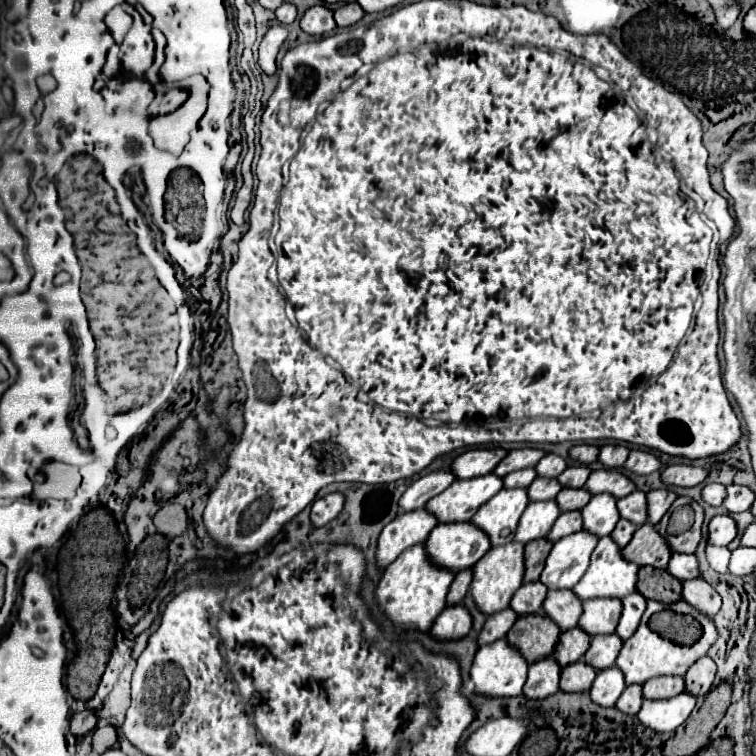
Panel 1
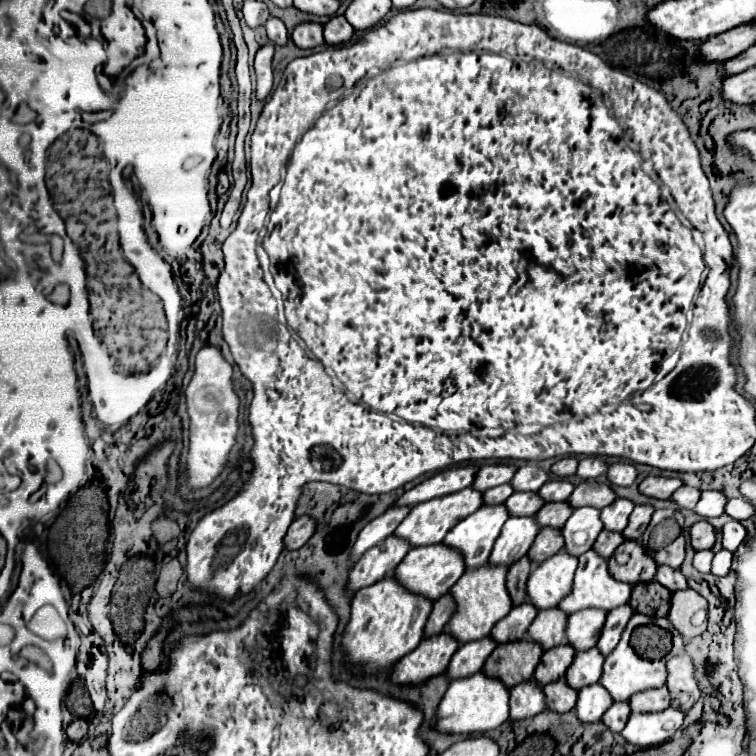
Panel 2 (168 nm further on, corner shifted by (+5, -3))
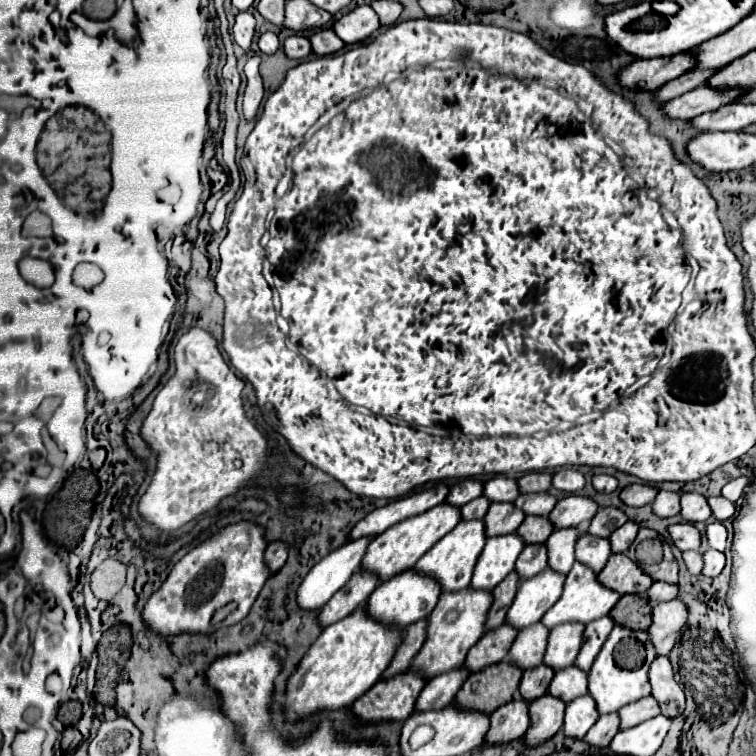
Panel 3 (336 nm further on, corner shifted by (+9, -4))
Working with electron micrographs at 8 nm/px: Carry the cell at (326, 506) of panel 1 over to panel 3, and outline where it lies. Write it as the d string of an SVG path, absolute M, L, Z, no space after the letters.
M272 541L266 549L266 561L270 567L270 573L276 573L288 559L288 543L286 541Z

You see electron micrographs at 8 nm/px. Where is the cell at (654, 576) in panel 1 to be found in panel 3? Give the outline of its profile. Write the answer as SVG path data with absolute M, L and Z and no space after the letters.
M624 595L620 605L612 609L612 619L628 629L648 629L652 623L652 605L646 597Z

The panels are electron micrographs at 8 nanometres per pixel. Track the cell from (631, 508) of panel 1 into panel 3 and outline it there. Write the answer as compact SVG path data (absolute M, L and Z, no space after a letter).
M604 507L592 519L592 523L588 527L588 533L596 535L596 537L610 537L626 521L628 521L628 517L626 517L626 513L622 509L618 509L618 507Z

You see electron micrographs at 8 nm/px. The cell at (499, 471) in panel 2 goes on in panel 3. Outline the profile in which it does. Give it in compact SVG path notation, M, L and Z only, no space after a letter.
M462 479L462 481L458 481L458 483L450 489L450 495L448 495L446 501L452 503L452 505L462 507L462 505L466 505L468 501L480 497L480 495L482 495L482 489L484 489L484 481L480 481L480 479Z

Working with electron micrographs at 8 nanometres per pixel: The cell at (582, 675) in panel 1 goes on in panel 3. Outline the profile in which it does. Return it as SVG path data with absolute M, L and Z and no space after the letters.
M548 693L534 699L530 703L530 727L528 727L528 733L524 735L528 745L536 747L546 739L554 737L562 727L564 709L566 709L566 703L556 697L550 697Z

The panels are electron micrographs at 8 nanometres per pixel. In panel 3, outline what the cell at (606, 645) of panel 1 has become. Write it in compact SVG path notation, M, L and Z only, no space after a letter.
M570 665L566 669L558 669L554 673L550 687L548 687L548 693L568 703L568 701L588 693L588 673L578 669L576 665Z

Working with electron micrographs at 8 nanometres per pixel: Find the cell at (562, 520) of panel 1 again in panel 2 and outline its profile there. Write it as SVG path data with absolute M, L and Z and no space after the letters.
M542 528L538 532L532 548L528 550L528 558L532 562L542 562L544 558L554 556L562 548L564 548L564 538L562 538L560 530L556 530L556 528Z

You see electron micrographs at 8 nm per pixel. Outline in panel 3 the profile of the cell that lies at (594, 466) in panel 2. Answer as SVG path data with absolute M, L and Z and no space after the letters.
M566 467L558 469L554 473L554 479L552 479L552 485L556 489L568 491L568 493L580 491L584 487L584 483L586 483L586 479L584 479L584 475L578 469L566 469Z

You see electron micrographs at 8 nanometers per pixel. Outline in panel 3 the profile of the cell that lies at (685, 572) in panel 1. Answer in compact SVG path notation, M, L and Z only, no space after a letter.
M654 581L654 585L648 589L648 601L652 601L652 605L660 601L672 601L676 597L678 597L678 585L666 581Z

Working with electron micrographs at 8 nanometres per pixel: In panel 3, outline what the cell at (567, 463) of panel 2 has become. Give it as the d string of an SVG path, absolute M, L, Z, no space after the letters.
M526 473L518 479L518 485L522 493L548 491L552 485L552 475L550 473Z

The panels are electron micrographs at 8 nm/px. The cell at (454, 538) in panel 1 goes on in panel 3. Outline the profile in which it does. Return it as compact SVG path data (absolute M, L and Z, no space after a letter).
M406 569L406 571L398 573L398 575L394 575L392 579L382 581L374 589L374 593L368 597L368 607L366 609L374 619L378 619L382 623L392 623L396 627L406 629L410 623L414 623L414 621L418 621L422 617L428 617L432 613L432 609L438 603L440 591L442 591L442 587L434 577L420 575L414 569Z

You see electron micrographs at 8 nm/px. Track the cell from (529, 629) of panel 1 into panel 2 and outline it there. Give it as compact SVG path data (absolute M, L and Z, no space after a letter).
M510 642L494 648L492 656L488 656L482 672L490 678L500 680L508 690L524 680L530 680L534 668L542 658L542 648L534 642Z

